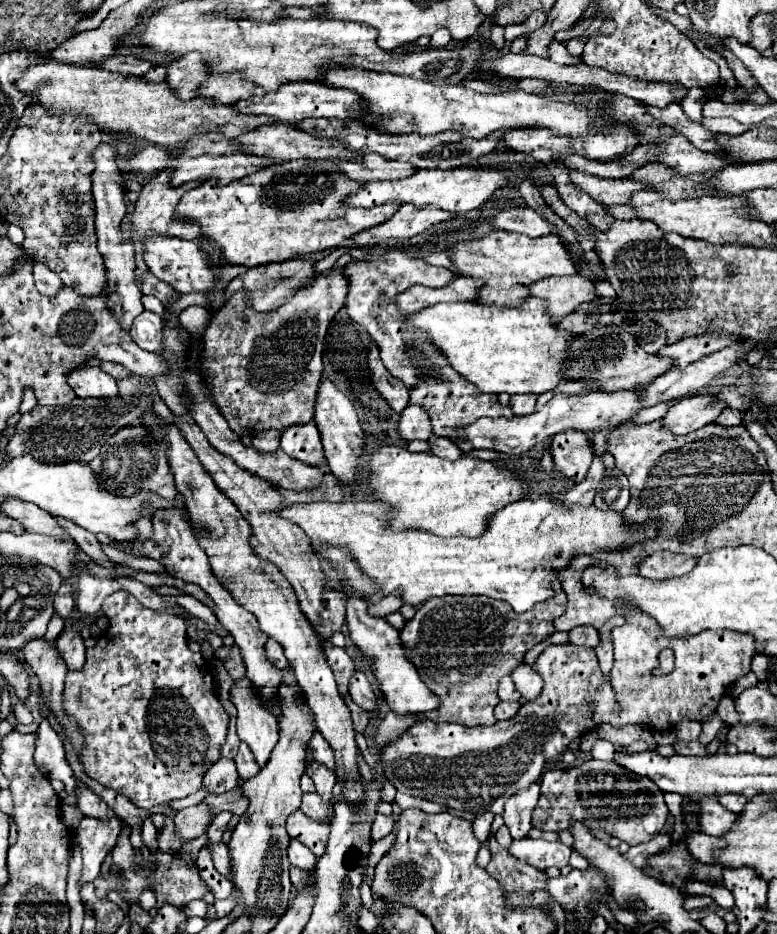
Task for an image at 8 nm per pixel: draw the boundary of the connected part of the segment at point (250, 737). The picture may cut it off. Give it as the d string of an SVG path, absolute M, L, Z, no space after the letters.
M248 678L236 680L230 696L238 710L238 736L250 746L256 764L264 766L278 742L278 720L270 712L256 706L256 698L252 698L252 684L248 682Z

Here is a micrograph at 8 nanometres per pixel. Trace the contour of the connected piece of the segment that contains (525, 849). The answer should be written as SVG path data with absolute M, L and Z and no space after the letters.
M522 838L522 840L514 840L508 850L512 852L512 856L532 864L538 870L544 870L550 866L562 868L570 860L570 848L564 846L562 842Z

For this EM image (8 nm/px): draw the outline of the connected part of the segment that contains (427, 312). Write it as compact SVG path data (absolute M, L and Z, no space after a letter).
M528 296L518 308L508 306L500 310L472 302L434 304L404 316L404 322L426 332L450 366L484 392L542 394L570 378L562 372L562 362L566 358L566 342L574 340L574 334L554 326L540 298Z

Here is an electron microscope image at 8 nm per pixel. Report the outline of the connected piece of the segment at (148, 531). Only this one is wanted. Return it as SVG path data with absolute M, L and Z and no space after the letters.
M140 518L140 520L136 520L132 526L136 528L136 534L138 534L136 544L138 544L138 542L144 542L144 538L146 538L146 540L150 540L150 538L152 538L152 534L154 534L154 528L152 528L150 518Z

